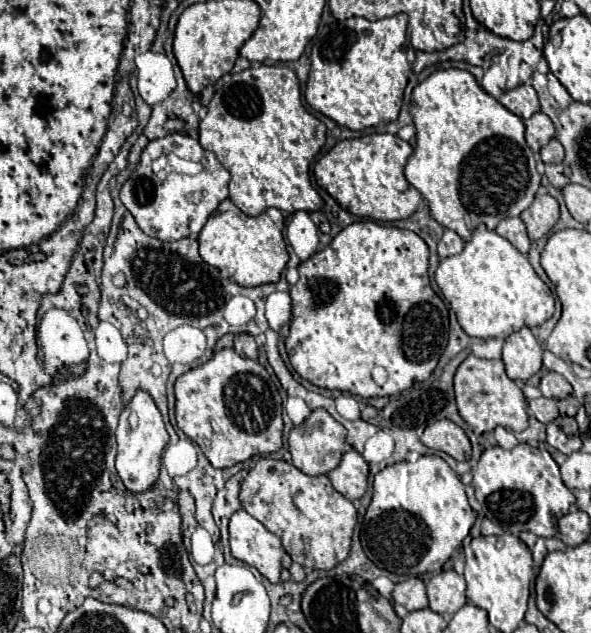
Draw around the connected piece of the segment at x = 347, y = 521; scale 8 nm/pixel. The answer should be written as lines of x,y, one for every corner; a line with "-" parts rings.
259,458
241,484
239,502
243,510
279,536
285,552
303,568
331,570
349,556
357,510
331,486
327,476
307,476
289,462

